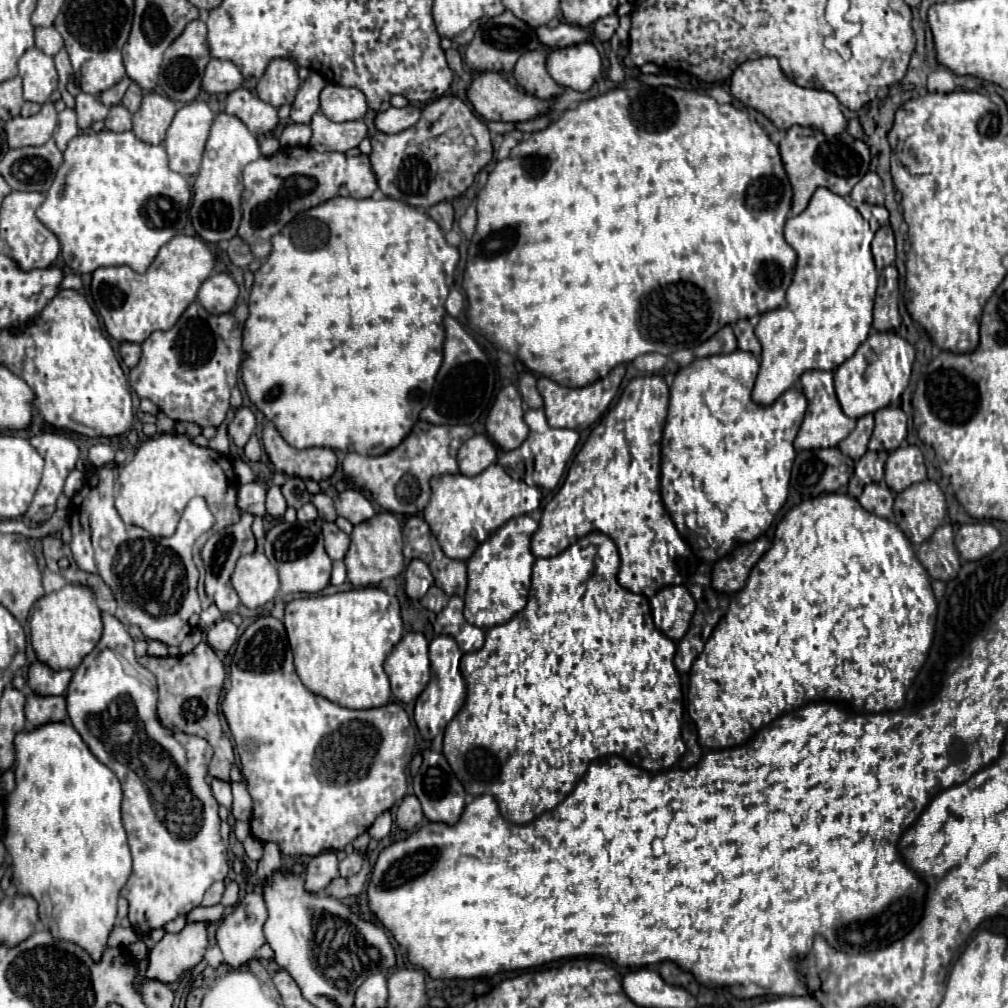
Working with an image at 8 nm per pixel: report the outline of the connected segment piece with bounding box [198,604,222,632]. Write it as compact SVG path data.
M212 604L209 608L202 611L198 627L202 631L206 632L216 621L220 620L221 618L222 613L219 611L216 605Z

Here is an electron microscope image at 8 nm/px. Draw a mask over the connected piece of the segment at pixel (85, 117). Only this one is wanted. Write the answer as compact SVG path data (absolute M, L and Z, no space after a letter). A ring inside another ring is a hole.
M90 93L76 95L76 117L80 131L88 131L94 121L102 121L106 115L108 115L108 107L102 105L96 95Z

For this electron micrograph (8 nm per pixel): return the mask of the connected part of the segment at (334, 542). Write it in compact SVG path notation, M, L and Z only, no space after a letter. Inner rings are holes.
M324 523L322 535L324 535L324 543L326 543L326 553L332 559L344 559L346 549L350 547L350 537L346 533L342 533L336 527L336 523Z

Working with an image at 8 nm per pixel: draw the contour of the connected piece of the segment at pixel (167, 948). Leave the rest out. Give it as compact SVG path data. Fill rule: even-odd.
M186 923L180 933L166 933L150 951L146 975L162 983L178 981L178 977L196 967L208 947L208 923Z

